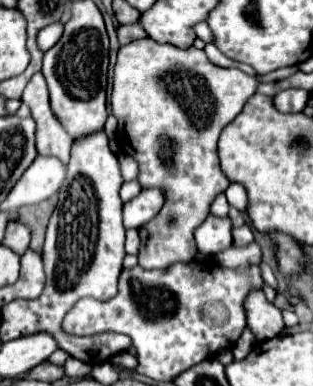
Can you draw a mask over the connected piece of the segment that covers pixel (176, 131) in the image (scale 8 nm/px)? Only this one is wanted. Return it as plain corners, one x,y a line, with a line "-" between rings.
149,37
119,49
111,93
111,111
119,121
117,141
123,153
137,161
141,187
159,187
167,195
165,209
139,229
139,265
143,269
193,261
197,253
194,231
209,215
211,201
231,183
219,167
219,133
239,115
245,101
257,91
257,83
279,81
295,71
293,65
265,77
251,77
239,69
213,65
201,49
177,49

